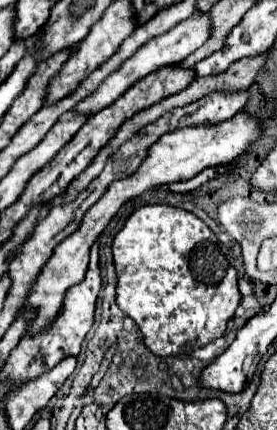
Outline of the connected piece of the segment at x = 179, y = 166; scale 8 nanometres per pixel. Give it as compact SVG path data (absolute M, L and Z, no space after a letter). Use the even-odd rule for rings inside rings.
M237 112L233 118L223 120L217 126L183 128L183 130L165 134L159 142L155 142L155 146L149 150L145 162L141 164L141 168L131 176L113 182L109 186L109 190L103 194L103 198L85 212L79 228L71 236L67 236L53 250L49 262L43 266L43 270L37 276L37 280L33 282L33 286L31 286L31 290L29 290L27 298L25 298L23 310L21 310L21 312L35 310L35 318L29 322L27 334L39 334L39 332L51 328L51 324L57 320L57 316L59 316L59 312L63 308L63 298L65 298L67 290L71 286L75 286L75 284L81 284L83 278L85 278L85 272L87 272L87 266L89 266L89 250L91 250L91 246L95 244L99 234L107 228L109 220L117 214L117 210L127 200L137 198L137 196L141 196L145 192L149 192L149 190L155 190L157 186L167 186L167 184L171 184L175 180L189 180L191 176L201 172L203 168L227 164L229 160L237 158L253 140L257 140L259 130L261 130L259 122L253 116L249 116L247 112Z

